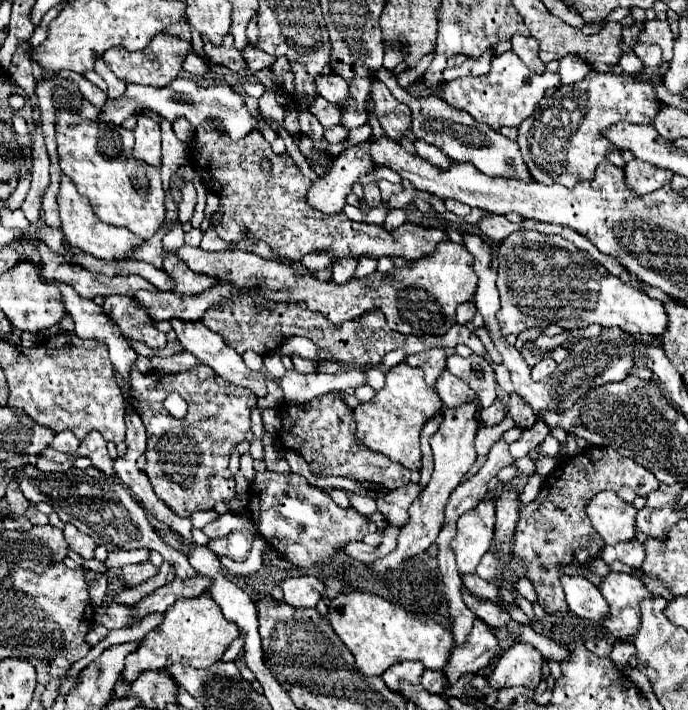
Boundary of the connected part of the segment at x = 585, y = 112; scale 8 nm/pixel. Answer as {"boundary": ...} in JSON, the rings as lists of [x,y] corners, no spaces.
{"boundary":[[[589,72],[581,82],[561,86],[553,96],[543,98],[537,104],[537,110],[517,126],[517,144],[527,164],[527,170],[535,182],[541,184],[561,184],[565,188],[573,188],[573,184],[583,180],[593,180],[595,168],[601,160],[605,160],[607,148],[613,148],[607,138],[601,138],[601,130],[609,128],[617,122],[631,122],[631,124],[651,124],[661,108],[661,102],[655,94],[655,82],[639,82],[629,74],[621,74],[621,78],[613,78],[613,74]]]}

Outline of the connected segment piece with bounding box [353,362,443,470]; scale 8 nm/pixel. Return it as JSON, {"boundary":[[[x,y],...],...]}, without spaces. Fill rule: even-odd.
{"boundary":[[[401,362],[387,372],[387,384],[377,392],[369,404],[359,404],[353,412],[357,422],[357,438],[369,448],[409,470],[421,470],[421,448],[419,436],[427,420],[443,410],[439,394],[425,382],[421,370]]]}

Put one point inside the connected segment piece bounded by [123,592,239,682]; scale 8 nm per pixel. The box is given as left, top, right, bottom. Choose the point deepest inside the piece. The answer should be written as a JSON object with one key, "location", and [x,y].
{"location":[194,631]}

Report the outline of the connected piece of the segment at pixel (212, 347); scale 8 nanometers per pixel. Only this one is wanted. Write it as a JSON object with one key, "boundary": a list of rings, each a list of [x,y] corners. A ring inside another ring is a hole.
{"boundary":[[[173,318],[171,320],[171,326],[177,334],[177,340],[181,342],[181,346],[191,352],[201,364],[207,364],[209,368],[217,370],[217,374],[225,380],[229,380],[231,384],[235,386],[241,386],[250,389],[258,398],[263,397],[267,394],[265,376],[261,372],[251,372],[247,370],[243,358],[229,346],[225,346],[225,342],[221,342],[221,336],[211,332],[207,326],[203,326],[203,322],[185,322],[185,320],[177,320]]]}

